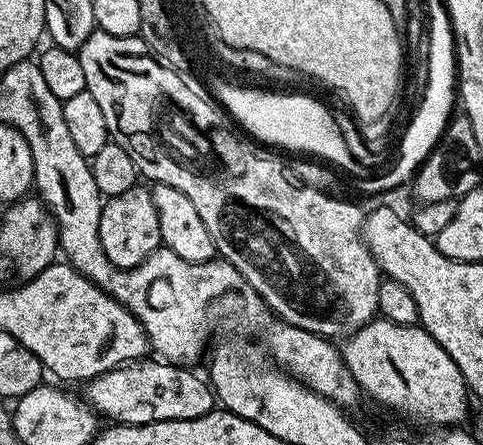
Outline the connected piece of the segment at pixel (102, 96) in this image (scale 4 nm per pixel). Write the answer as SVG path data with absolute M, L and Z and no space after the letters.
M94 29L79 53L85 88L95 96L107 119L110 139L135 160L135 168L142 179L150 178L153 184L171 184L171 188L179 188L179 192L195 204L203 224L207 224L207 232L211 232L211 240L215 240L217 254L255 288L272 313L300 330L330 340L344 339L374 321L382 279L365 278L365 266L356 250L357 245L362 245L362 233L358 227L349 230L348 213L334 212L332 194L313 196L289 186L289 182L281 178L281 170L277 162L269 158L265 146L249 136L240 138L233 131L235 126L229 114L212 101L200 98L180 73L147 52L140 36L120 38L111 36L111 32Z

